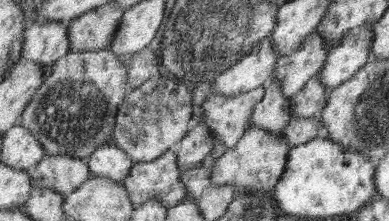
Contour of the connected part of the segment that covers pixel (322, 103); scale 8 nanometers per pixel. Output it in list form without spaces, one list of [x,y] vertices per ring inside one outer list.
[[[315,75],[299,93],[289,99],[293,118],[320,116],[327,106],[329,89],[323,85],[321,77]]]

